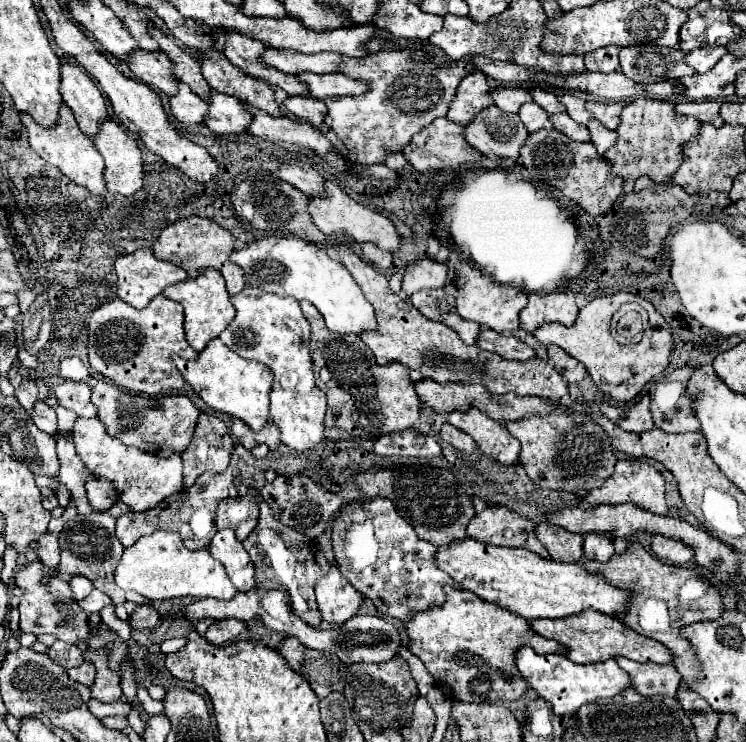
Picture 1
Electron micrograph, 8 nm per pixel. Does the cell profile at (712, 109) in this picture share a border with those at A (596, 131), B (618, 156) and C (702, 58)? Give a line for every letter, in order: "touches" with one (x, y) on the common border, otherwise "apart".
A: apart
B: touches (686, 114)
C: apart

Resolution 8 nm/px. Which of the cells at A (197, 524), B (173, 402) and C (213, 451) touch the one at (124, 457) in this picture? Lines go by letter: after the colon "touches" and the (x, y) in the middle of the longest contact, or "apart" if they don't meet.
A: touches (159, 502)
B: touches (131, 445)
C: touches (182, 470)

